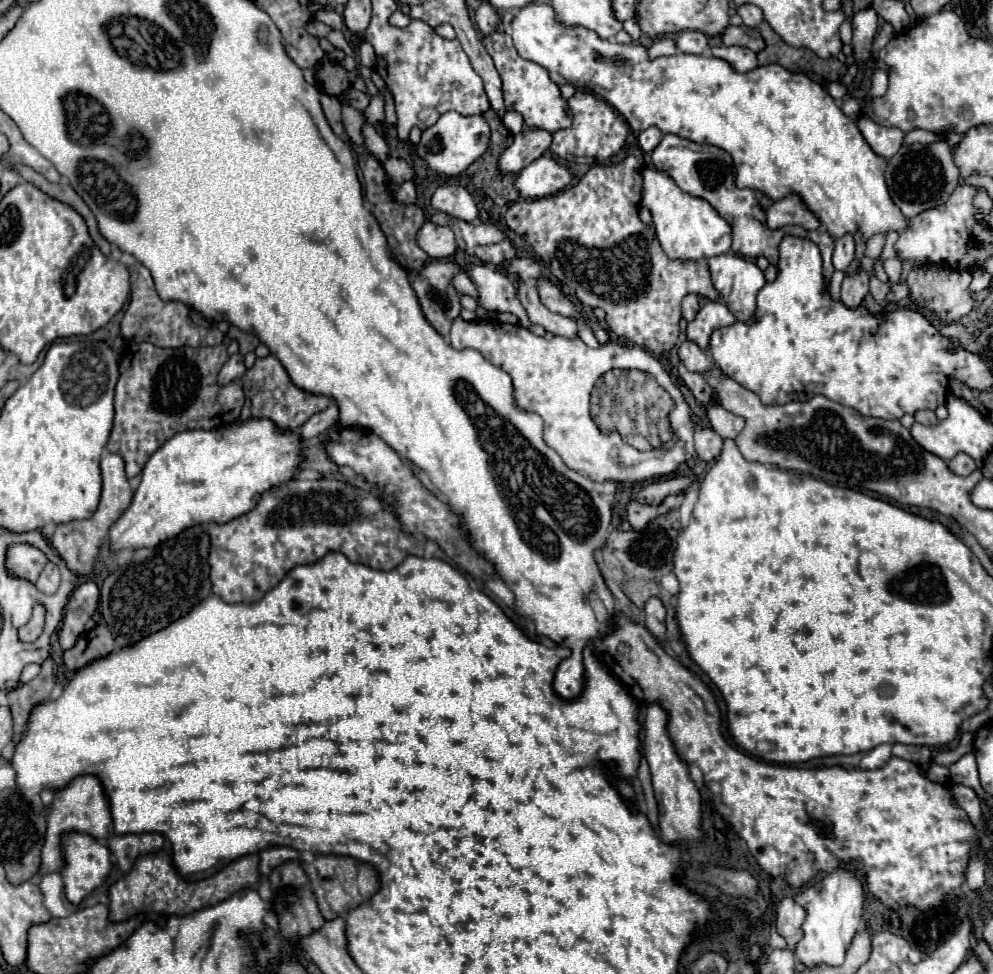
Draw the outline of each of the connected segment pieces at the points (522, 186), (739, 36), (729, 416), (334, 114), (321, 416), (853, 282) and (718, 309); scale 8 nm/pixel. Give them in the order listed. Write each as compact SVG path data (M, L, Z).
M542 155L518 173L516 189L526 199L540 199L562 191L572 181L572 173L552 155Z
M728 25L728 29L724 29L722 33L722 43L724 45L740 45L740 47L748 47L752 51L760 51L764 49L764 39L760 37L758 29L750 29L750 27L734 27L734 25Z
M712 401L712 405L706 405L706 417L708 417L710 427L722 439L726 439L726 437L734 439L744 427L744 419L734 415L734 413L730 413L730 411L726 411L724 407L720 407L718 401Z
M322 93L322 109L324 109L324 115L332 127L332 131L342 137L344 135L344 127L342 127L342 121L340 121L340 101L336 97L328 97L328 93Z
M332 401L332 403L328 405L328 409L312 415L312 417L302 425L302 439L308 441L310 437L320 437L320 435L324 435L324 433L338 421L338 415L340 415L338 405Z
M856 269L854 275L846 275L842 281L842 301L848 307L858 307L868 293L868 273L864 269Z
M706 301L696 317L688 323L688 339L696 341L702 349L708 349L708 341L714 329L732 325L736 317L730 313L730 309L722 301Z

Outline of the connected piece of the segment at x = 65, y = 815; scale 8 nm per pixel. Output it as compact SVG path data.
M80 775L74 777L68 785L54 793L54 801L48 809L48 833L42 849L42 867L40 871L60 871L62 869L62 853L60 853L60 835L62 831L80 831L96 837L98 841L106 839L110 833L110 805L104 795L102 781L96 775Z

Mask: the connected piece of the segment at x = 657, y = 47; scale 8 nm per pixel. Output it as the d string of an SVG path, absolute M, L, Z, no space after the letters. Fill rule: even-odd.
M660 37L658 41L652 43L650 47L650 57L658 57L658 55L674 55L678 51L676 41L670 37Z

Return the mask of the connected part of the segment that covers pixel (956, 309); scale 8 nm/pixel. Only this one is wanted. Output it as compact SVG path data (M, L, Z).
M924 265L920 269L910 269L906 281L910 285L912 301L916 305L924 303L928 309L936 311L942 321L948 321L948 323L958 321L960 317L968 315L976 307L974 295L968 289L968 285L972 281L972 273L970 271L950 269L950 267L942 267L942 265Z

